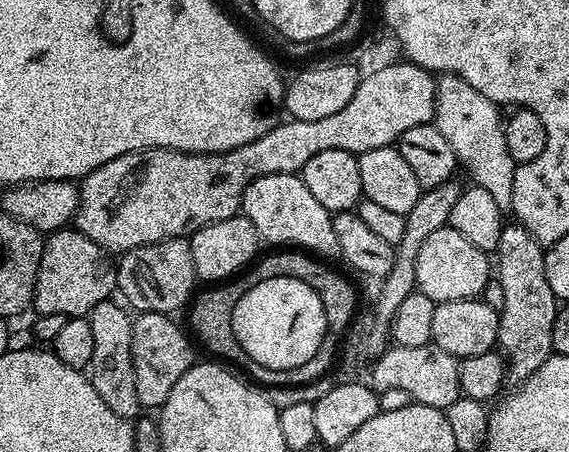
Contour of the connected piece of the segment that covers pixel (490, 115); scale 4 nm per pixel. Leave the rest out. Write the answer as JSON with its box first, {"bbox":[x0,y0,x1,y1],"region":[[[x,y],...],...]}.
{"bbox":[432,75,500,186],"region":[[[443,75],[437,81],[436,91],[436,110],[432,121],[434,127],[444,134],[448,141],[448,146],[456,154],[459,165],[471,176],[473,183],[478,186],[485,185],[486,181],[486,160],[494,164],[500,156],[500,116],[499,109],[488,106],[488,101],[484,94],[472,90],[468,82],[464,82],[459,76]]]}

